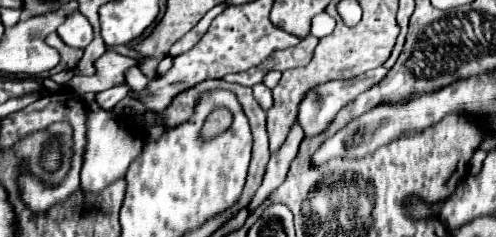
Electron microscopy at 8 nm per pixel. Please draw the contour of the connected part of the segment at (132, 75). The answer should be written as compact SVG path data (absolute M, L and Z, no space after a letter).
M130 67L130 69L126 71L126 83L130 85L130 89L134 91L136 97L138 97L138 93L140 93L140 97L142 97L142 93L148 91L150 79L146 79L146 75L142 75L138 67Z

